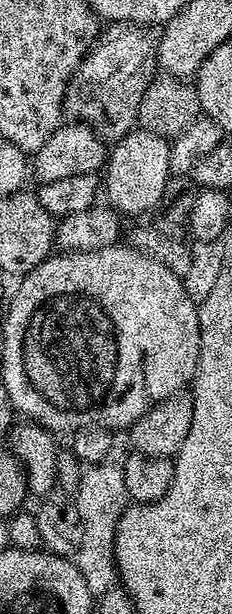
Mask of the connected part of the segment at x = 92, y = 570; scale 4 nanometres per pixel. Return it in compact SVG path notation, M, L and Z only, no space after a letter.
M104 461L88 466L79 476L79 484L73 502L81 513L83 536L81 545L73 556L73 561L81 569L81 577L85 577L85 585L89 585L92 596L104 595L117 583L115 569L115 530L117 521L123 516L123 510L129 505L125 477L122 466L118 462Z

